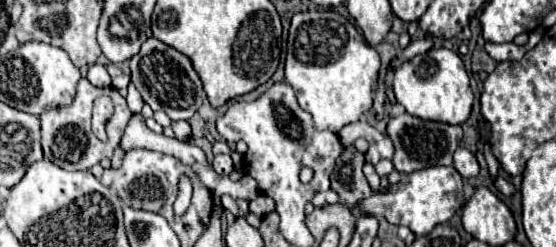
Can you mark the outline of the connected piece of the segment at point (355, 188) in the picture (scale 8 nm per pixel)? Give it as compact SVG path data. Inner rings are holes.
M345 145L331 175L331 189L349 209L355 209L361 199L371 195L371 187L361 171L363 163L363 153L359 153L353 145Z

